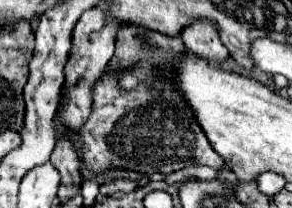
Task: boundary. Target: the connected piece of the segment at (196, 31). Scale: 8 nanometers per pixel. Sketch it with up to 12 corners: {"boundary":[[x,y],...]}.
{"boundary":[[197,21],[181,33],[189,53],[221,65],[229,51],[213,23]]}

